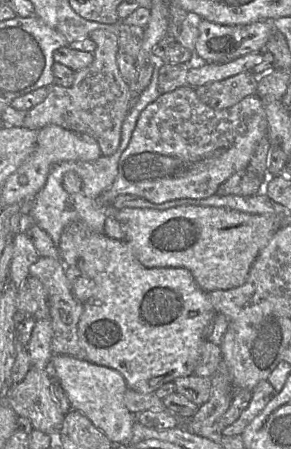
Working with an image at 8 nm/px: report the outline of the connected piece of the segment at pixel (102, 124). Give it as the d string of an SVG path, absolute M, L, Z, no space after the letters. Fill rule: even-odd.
M98 29L92 31L88 38L97 45L93 52L93 62L75 72L71 87L51 84L46 99L27 111L23 127L39 130L54 124L66 130L87 134L98 142L102 155L110 156L120 145L121 128L132 107L132 96L129 84L122 77L117 64L118 36L110 31Z

